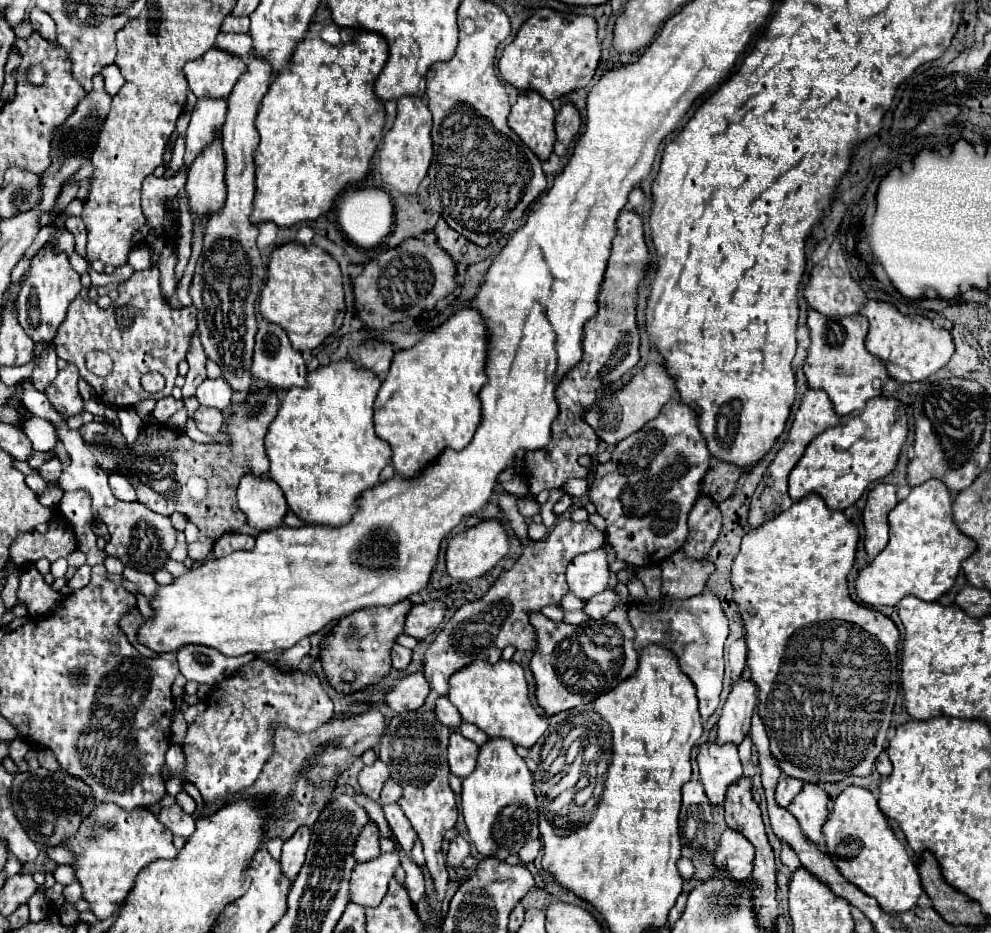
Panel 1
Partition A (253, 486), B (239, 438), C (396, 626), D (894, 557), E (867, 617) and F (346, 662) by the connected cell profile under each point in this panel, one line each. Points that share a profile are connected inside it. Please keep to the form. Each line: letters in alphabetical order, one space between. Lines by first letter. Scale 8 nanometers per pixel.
A
B
C F
D
E

